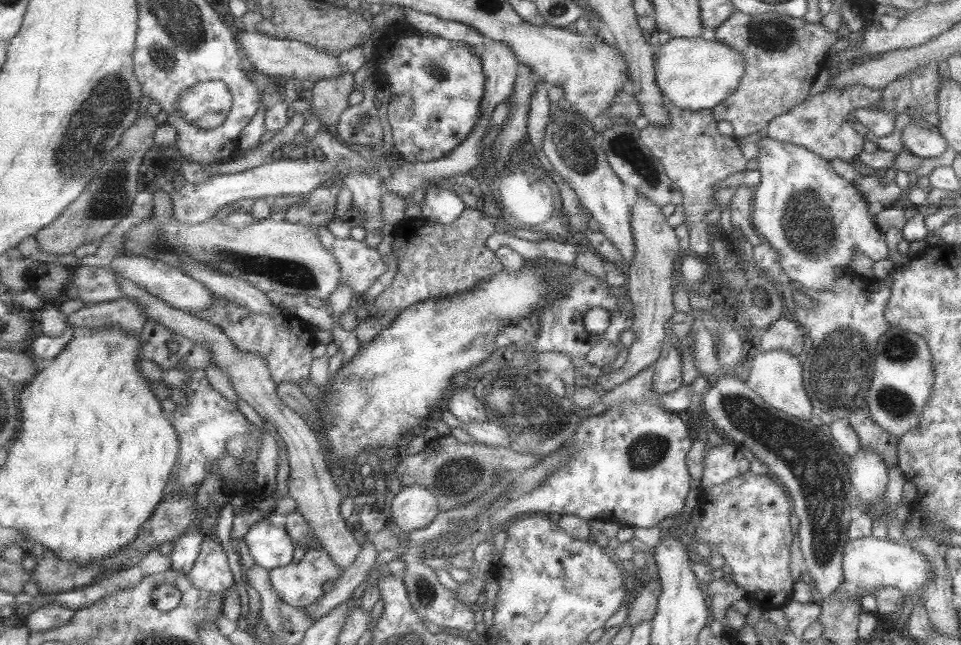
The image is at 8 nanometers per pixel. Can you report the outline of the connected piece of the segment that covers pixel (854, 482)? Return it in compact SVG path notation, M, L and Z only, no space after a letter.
M857 450L847 465L847 473L855 500L870 505L883 495L888 470L873 452Z

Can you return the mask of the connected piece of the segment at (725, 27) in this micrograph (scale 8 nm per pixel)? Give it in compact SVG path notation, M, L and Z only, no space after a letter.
M735 10L734 14L715 31L715 40L730 46L733 50L738 50L744 62L737 88L723 103L712 109L715 119L731 123L732 134L739 138L753 132L762 132L774 117L803 102L808 97L807 91L811 83L825 65L829 48L839 39L836 32L828 33L819 22L807 23L801 17L787 16L779 12L749 16Z

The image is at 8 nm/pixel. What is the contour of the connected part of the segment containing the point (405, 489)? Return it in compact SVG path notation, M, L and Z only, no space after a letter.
M420 484L402 486L390 503L391 521L403 533L429 526L440 513L438 497Z

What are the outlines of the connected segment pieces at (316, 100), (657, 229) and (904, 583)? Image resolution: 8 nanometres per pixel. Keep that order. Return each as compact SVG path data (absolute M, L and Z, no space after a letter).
M345 72L344 75L316 81L310 93L313 118L325 128L338 125L340 116L350 107L349 96L356 90L356 76Z
M638 192L637 201L632 206L632 229L636 242L636 257L631 266L627 266L626 284L628 296L634 306L635 319L632 327L636 337L629 348L627 363L619 371L613 371L603 376L597 385L602 391L614 390L617 386L631 381L641 372L656 365L662 358L667 338L669 320L676 314L673 307L673 279L675 271L673 262L681 250L677 232L667 223L663 209L652 200Z
M872 536L848 540L842 548L840 561L842 581L833 592L835 599L859 600L882 586L895 588L905 598L905 595L917 595L921 587L932 579L930 564L926 562L926 558L903 540L893 542Z

